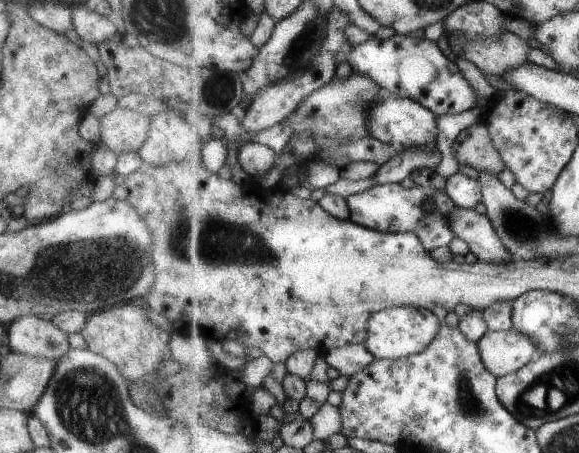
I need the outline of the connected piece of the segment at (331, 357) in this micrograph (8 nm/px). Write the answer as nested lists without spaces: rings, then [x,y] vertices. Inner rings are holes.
[[[365,343],[349,344],[329,350],[327,354],[323,354],[323,358],[328,366],[349,377],[364,370],[378,360]]]

